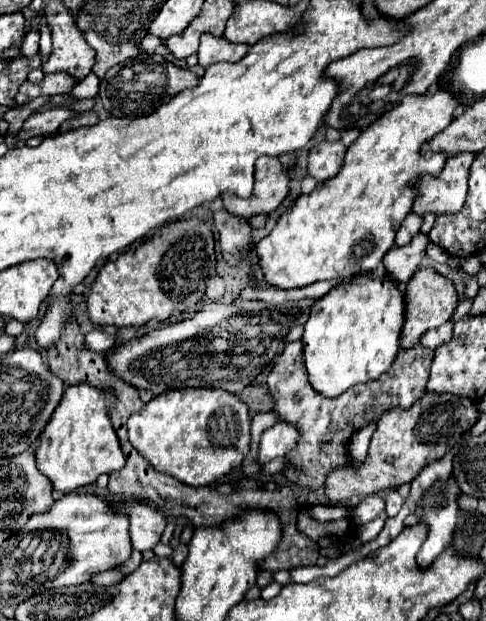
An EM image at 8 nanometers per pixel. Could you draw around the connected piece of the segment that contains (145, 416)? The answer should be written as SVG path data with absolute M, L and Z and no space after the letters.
M181 389L151 399L127 421L129 441L157 469L191 487L209 487L239 467L251 449L247 405L223 389Z

